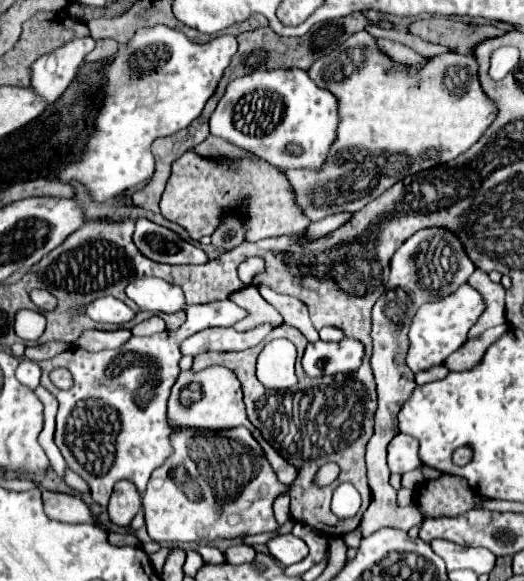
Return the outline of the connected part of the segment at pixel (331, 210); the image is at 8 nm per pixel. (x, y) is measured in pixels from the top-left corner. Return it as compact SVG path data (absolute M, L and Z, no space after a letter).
M367 30L353 34L329 56L317 60L317 64L309 68L309 76L321 88L329 88L337 96L341 126L337 130L337 144L333 144L321 172L285 172L297 192L297 204L305 208L305 214L311 220L321 220L337 212L357 212L395 182L427 170L431 164L445 164L467 152L493 124L499 110L495 100L483 92L477 70L479 66L473 58L455 52L427 58L417 72L405 70L379 48L375 36Z

